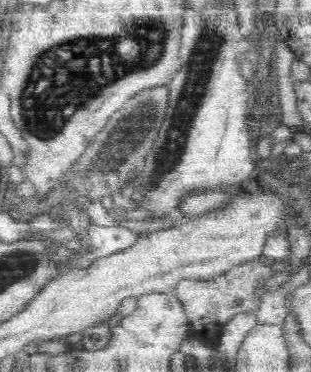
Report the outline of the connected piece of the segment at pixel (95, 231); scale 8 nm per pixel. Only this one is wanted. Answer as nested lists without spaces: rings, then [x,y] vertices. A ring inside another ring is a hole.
[[[90,226],[88,237],[90,239],[89,251],[93,258],[101,258],[125,250],[137,242],[140,235],[127,229],[125,226]]]

